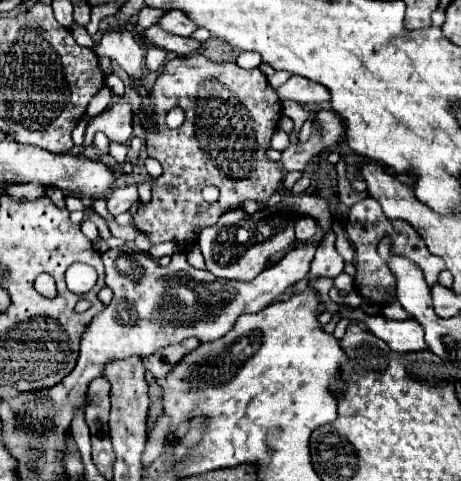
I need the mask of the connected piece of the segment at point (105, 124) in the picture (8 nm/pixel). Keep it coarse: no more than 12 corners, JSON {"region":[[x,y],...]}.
{"region":[[114,101],[102,115],[88,119],[83,146],[102,131],[110,141],[132,137],[134,111]]}

